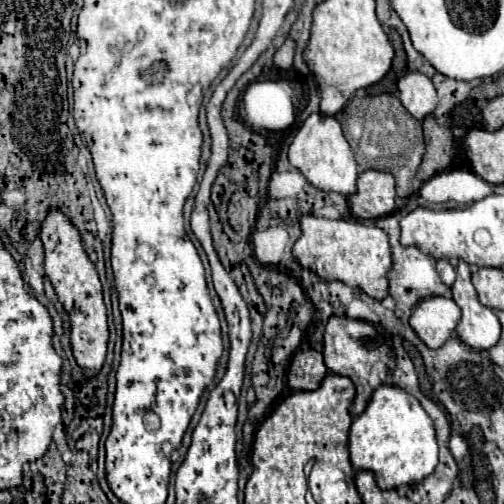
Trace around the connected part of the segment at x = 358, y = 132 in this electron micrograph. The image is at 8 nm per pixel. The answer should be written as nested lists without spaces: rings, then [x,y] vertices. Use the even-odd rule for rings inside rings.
[[[387,93],[354,96],[348,101],[340,120],[360,172],[370,168],[390,172],[396,178],[396,194],[400,198],[408,198],[414,192],[412,180],[424,154],[424,138],[420,122],[414,116],[408,116],[408,110],[400,104],[396,96]]]

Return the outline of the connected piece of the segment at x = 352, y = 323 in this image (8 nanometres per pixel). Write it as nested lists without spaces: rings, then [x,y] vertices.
[[[332,316],[324,330],[322,354],[324,354],[324,364],[330,372],[346,376],[354,382],[356,398],[350,406],[350,414],[358,416],[366,408],[372,392],[384,382],[384,378],[388,374],[388,362],[390,362],[388,348],[378,342],[378,332],[372,324],[368,324],[364,320],[354,320],[348,316]]]

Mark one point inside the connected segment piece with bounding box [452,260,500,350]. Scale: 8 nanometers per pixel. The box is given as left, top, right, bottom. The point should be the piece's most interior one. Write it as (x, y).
(479, 328)

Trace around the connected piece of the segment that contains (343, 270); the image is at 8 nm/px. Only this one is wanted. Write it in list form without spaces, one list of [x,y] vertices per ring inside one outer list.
[[[312,214],[300,216],[302,236],[292,248],[292,256],[302,268],[318,274],[322,280],[338,280],[348,286],[360,288],[376,300],[388,296],[386,272],[392,264],[388,234],[382,228],[366,226],[354,218],[350,220],[326,220]]]

